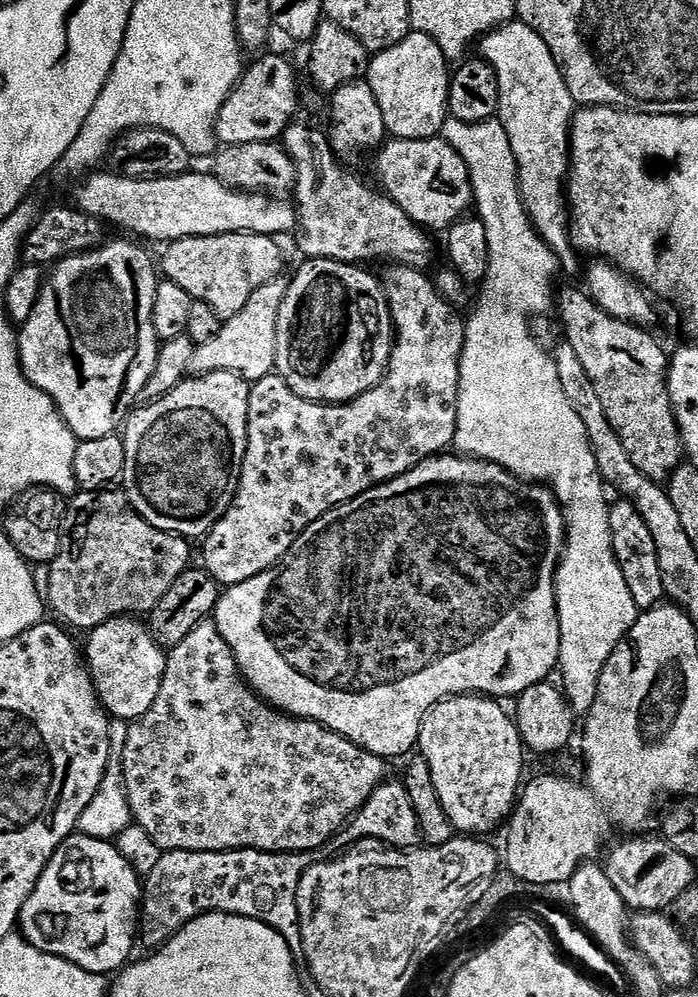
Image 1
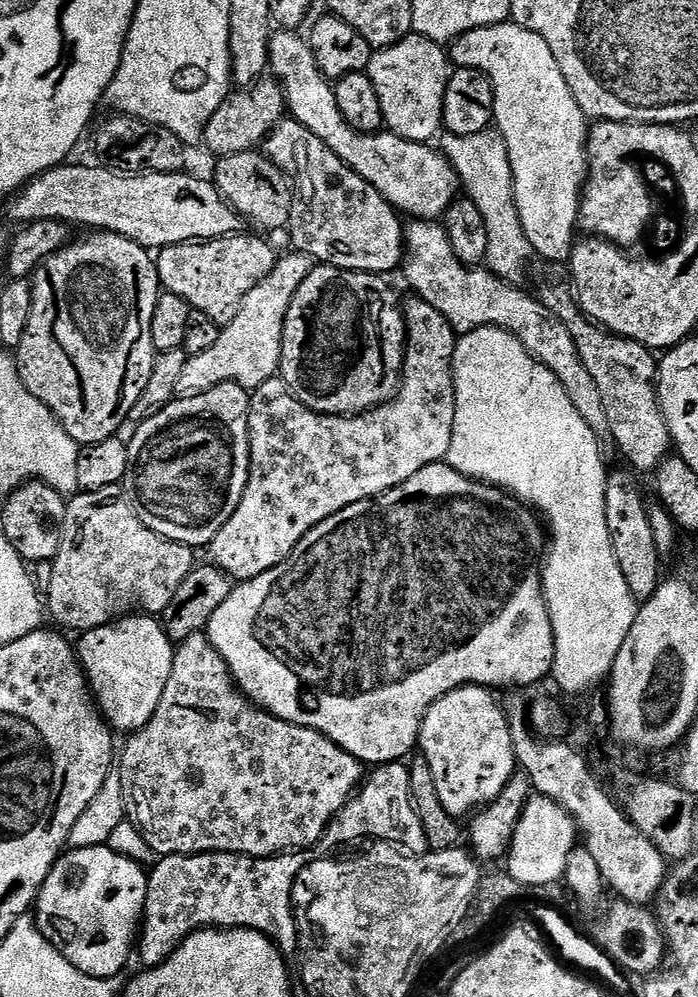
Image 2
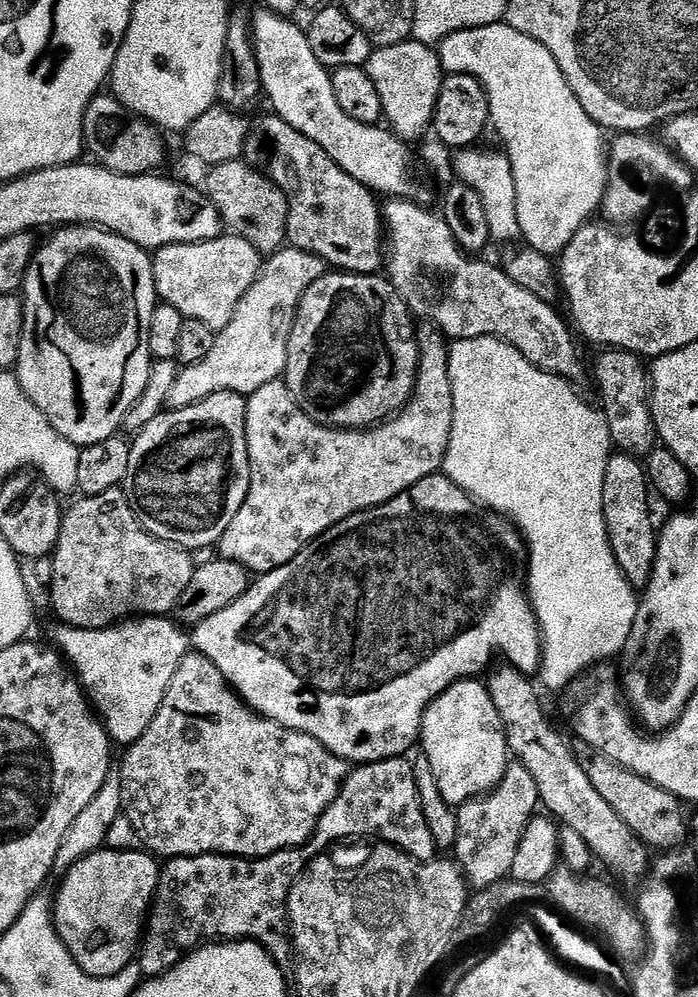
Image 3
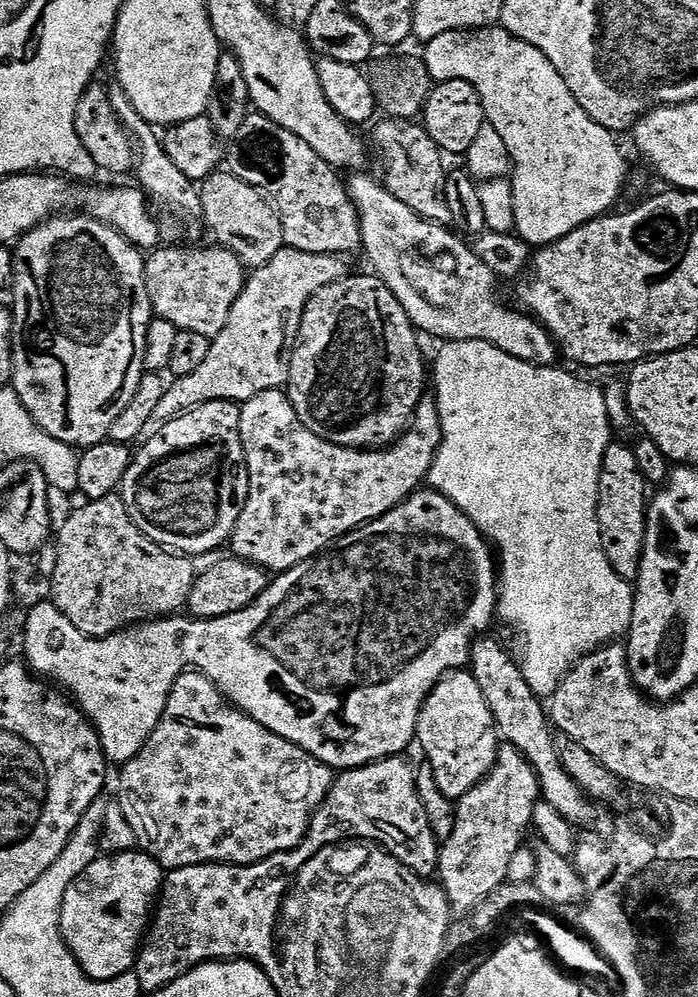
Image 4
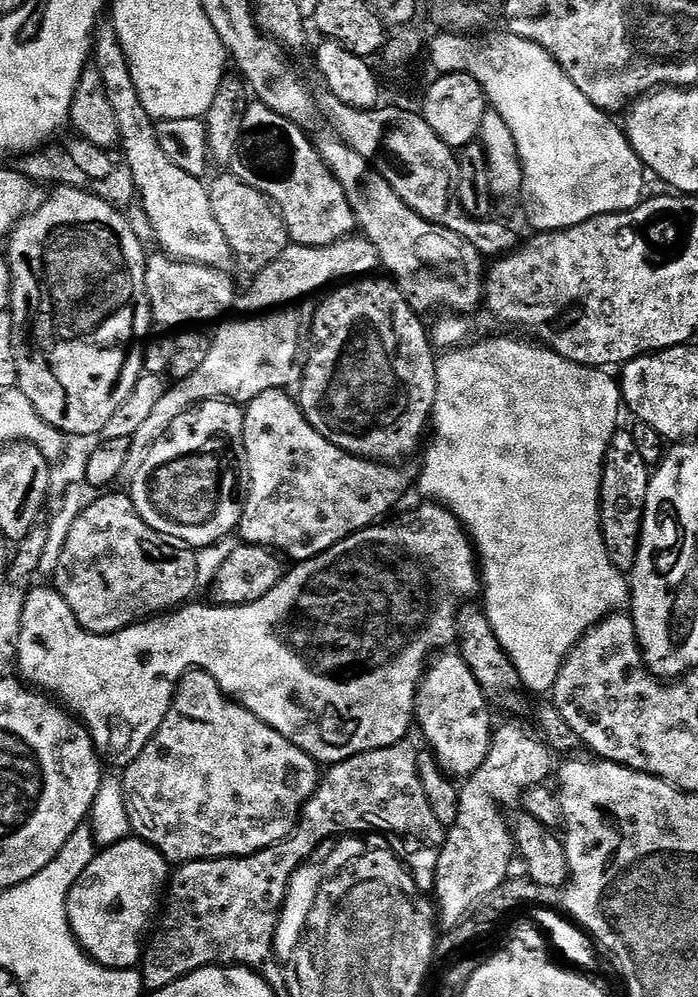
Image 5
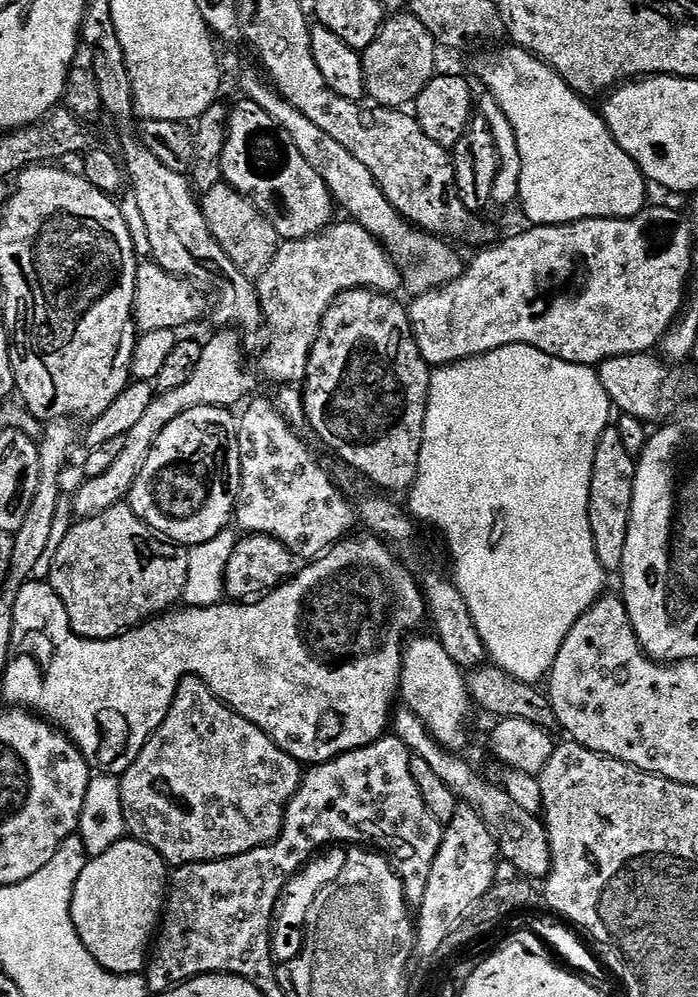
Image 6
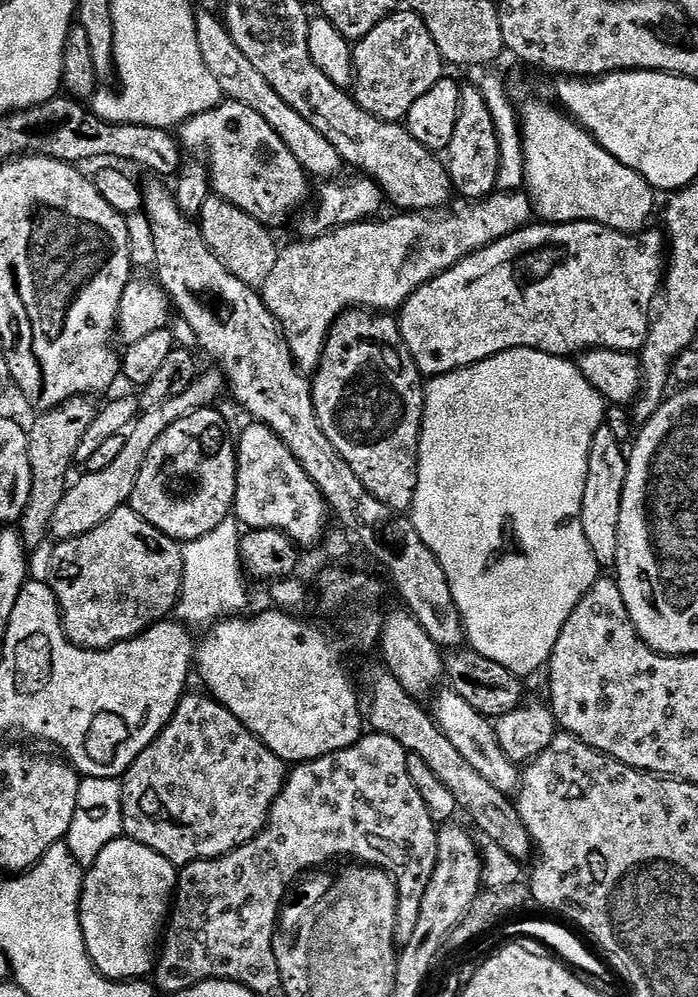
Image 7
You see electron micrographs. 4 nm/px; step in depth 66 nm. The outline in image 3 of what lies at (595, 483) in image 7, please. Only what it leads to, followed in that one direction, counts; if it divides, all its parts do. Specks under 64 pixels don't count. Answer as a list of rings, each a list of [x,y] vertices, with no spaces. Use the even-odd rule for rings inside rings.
[[[635,455],[609,456],[606,462],[606,478],[602,486],[606,530],[622,574],[637,590],[648,587],[656,561],[658,528],[657,525],[652,525],[652,508],[648,505],[648,494],[650,495],[650,483],[645,465]]]

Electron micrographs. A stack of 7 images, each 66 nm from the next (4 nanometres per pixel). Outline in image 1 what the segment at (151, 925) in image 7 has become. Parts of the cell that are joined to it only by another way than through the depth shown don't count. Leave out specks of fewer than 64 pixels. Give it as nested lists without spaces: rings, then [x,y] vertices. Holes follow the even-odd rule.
[[[73,834],[60,845],[60,849],[53,854],[50,862],[46,866],[46,870],[40,875],[40,880],[36,883],[36,889],[30,894],[30,898],[26,898],[26,902],[20,911],[18,921],[19,931],[24,939],[29,940],[38,950],[42,950],[46,954],[52,954],[58,958],[62,958],[71,964],[77,964],[82,970],[93,972],[95,976],[108,976],[121,971],[133,959],[132,947],[138,944],[138,921],[142,916],[142,880],[136,875],[136,871],[130,866],[130,862],[126,862],[126,858],[122,858],[122,854],[116,848],[115,843],[107,840],[95,840],[83,834]]]

